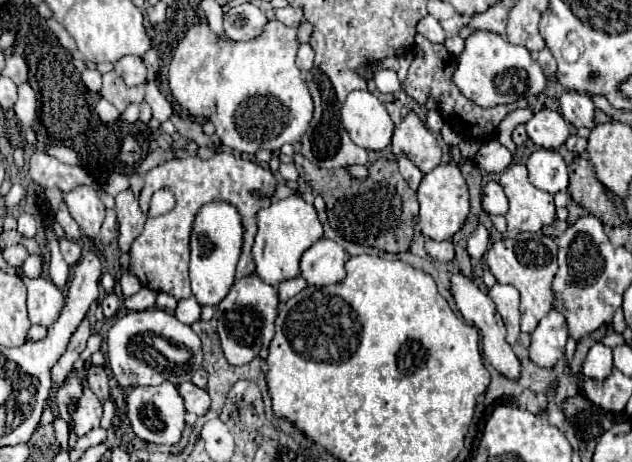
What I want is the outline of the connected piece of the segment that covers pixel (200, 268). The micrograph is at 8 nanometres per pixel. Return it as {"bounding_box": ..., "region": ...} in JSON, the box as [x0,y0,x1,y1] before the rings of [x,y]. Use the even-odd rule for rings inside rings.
{"bounding_box":[191,200,243,306],"region":[[[215,200],[203,204],[195,214],[193,230],[191,230],[191,290],[201,306],[217,306],[235,282],[235,266],[241,256],[243,246],[243,224],[239,218],[239,210],[231,206],[231,202]]]}

